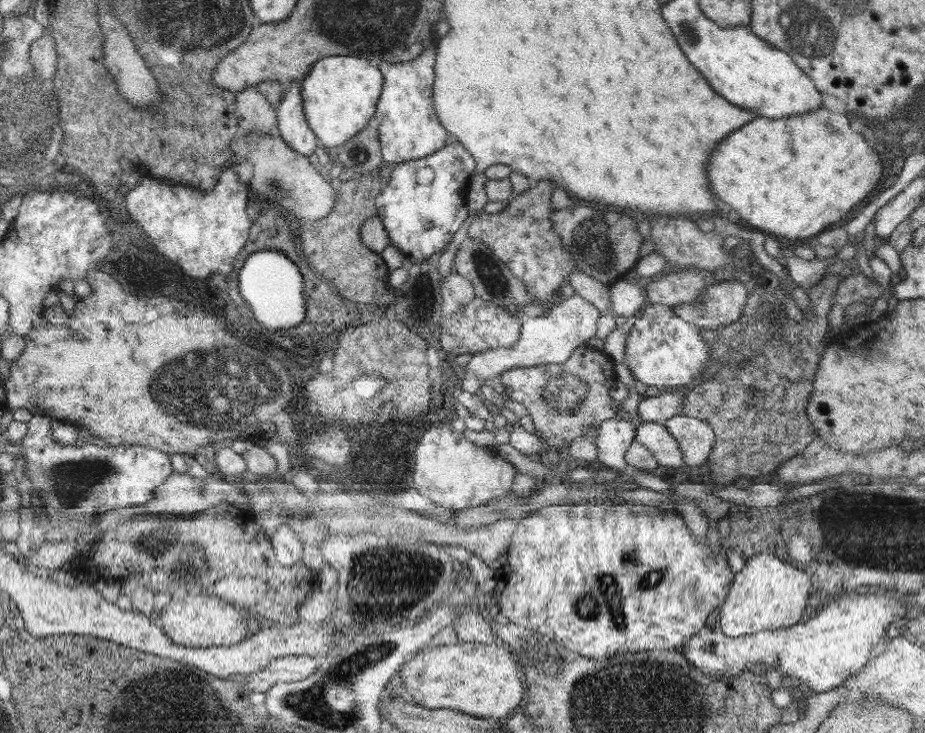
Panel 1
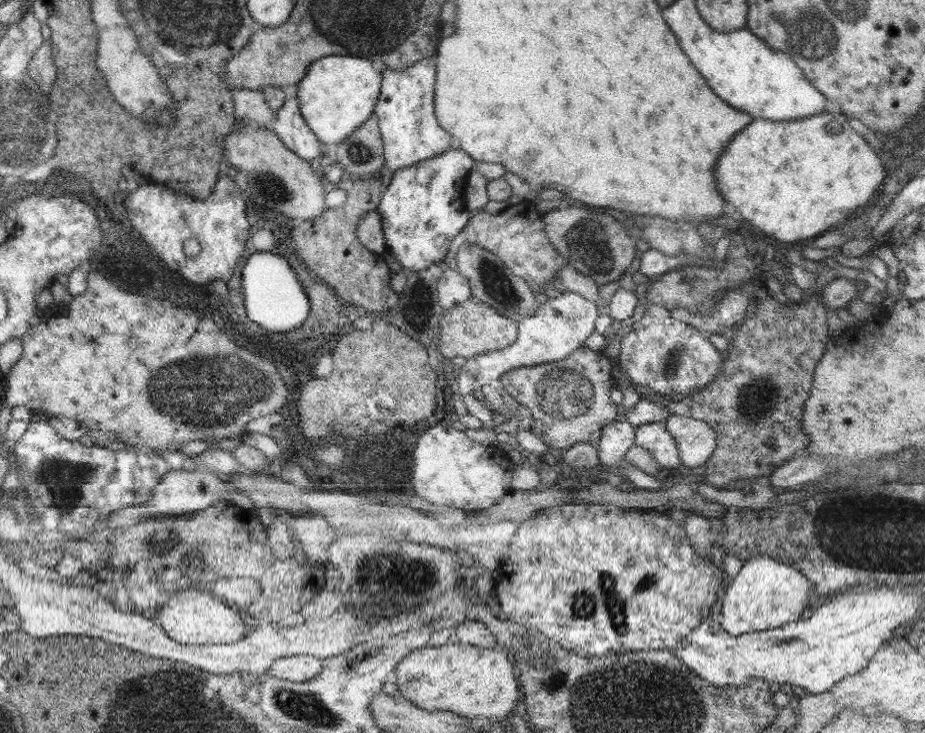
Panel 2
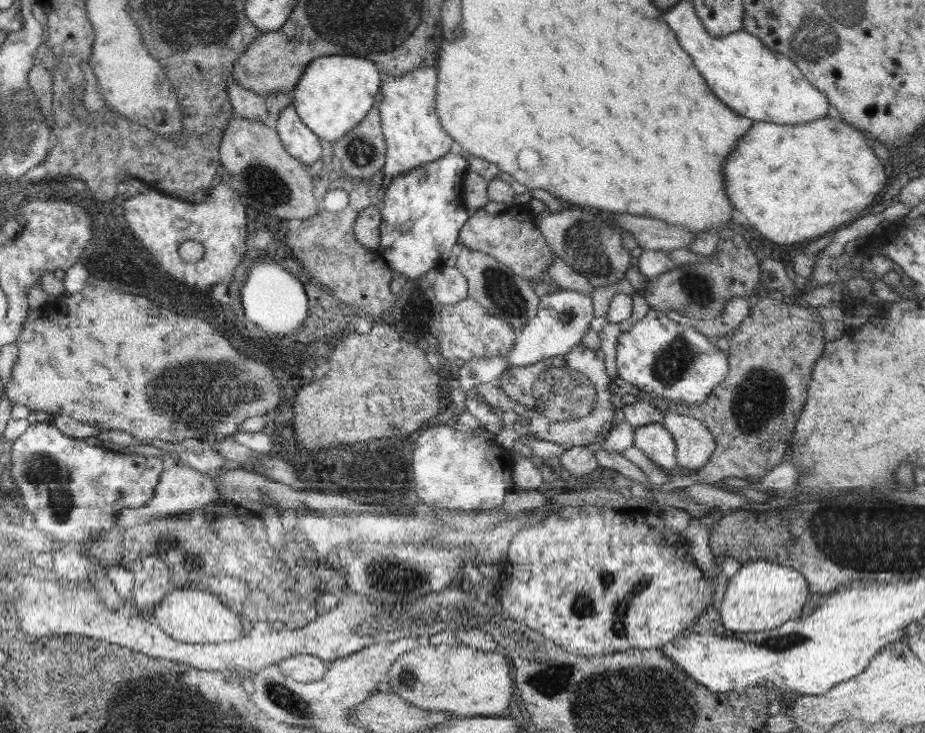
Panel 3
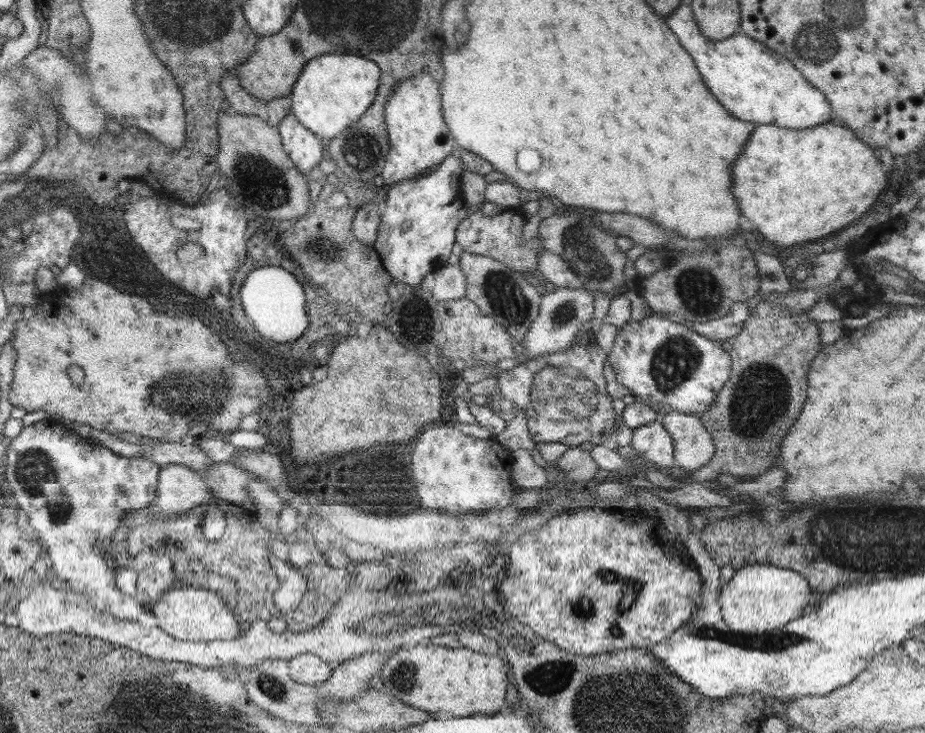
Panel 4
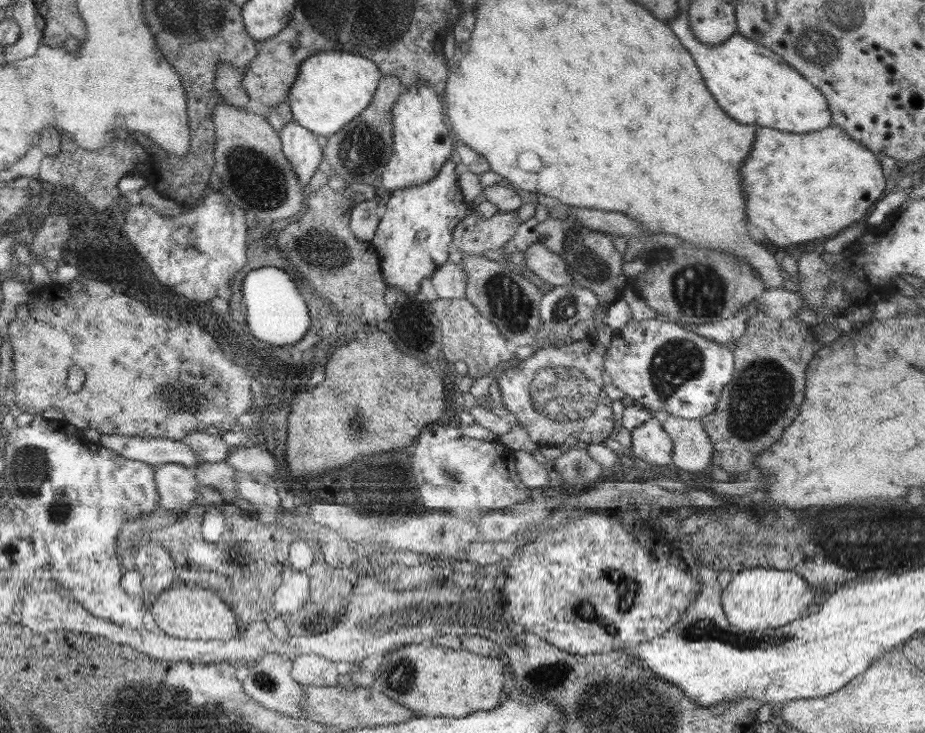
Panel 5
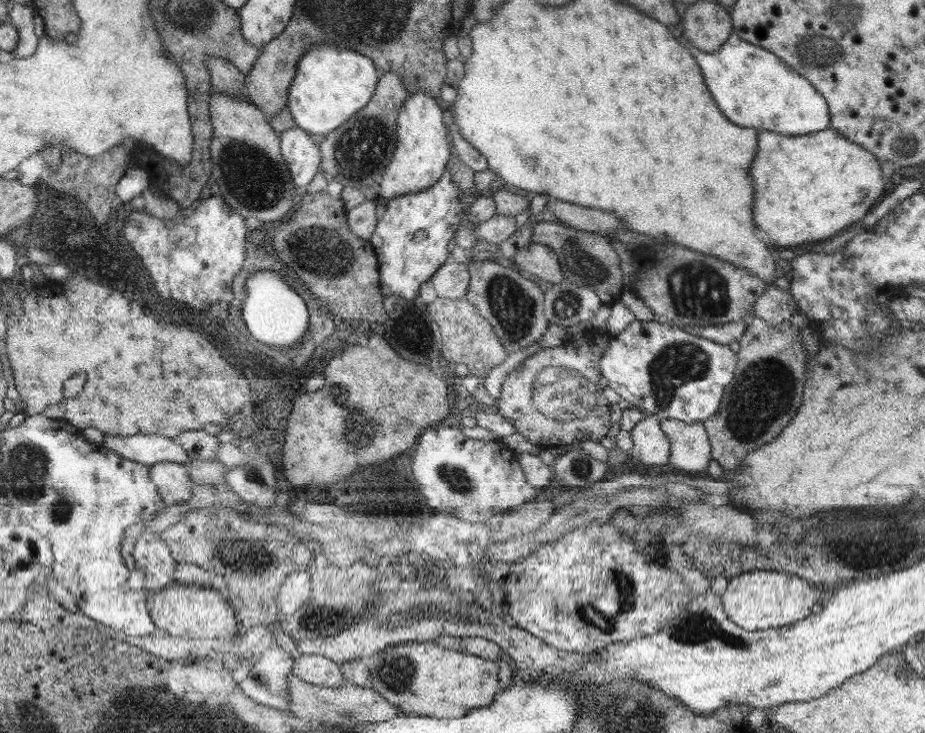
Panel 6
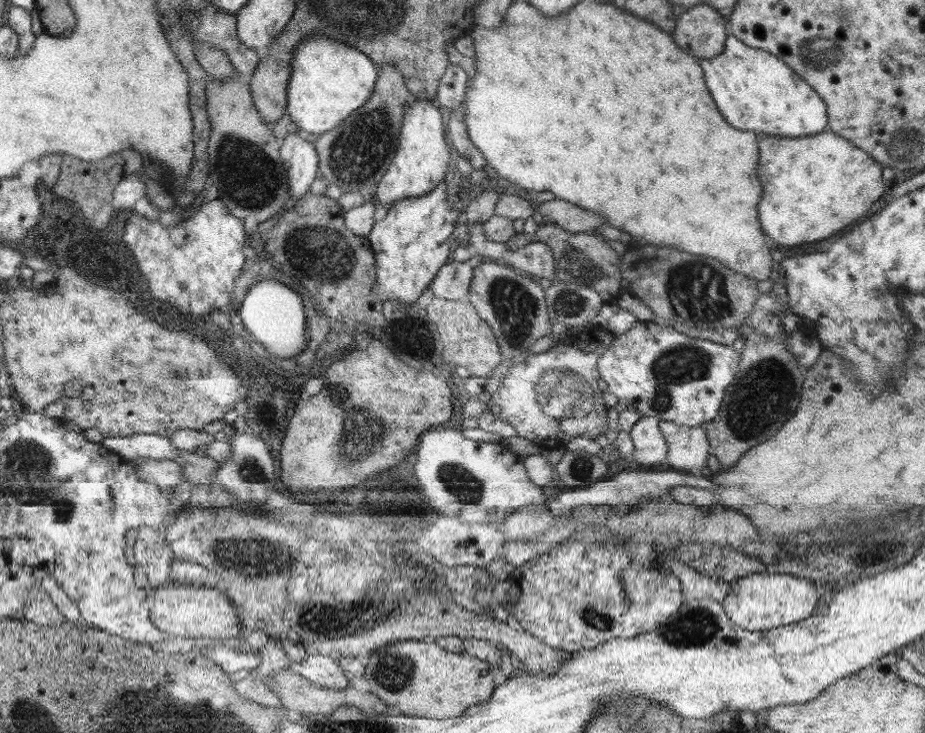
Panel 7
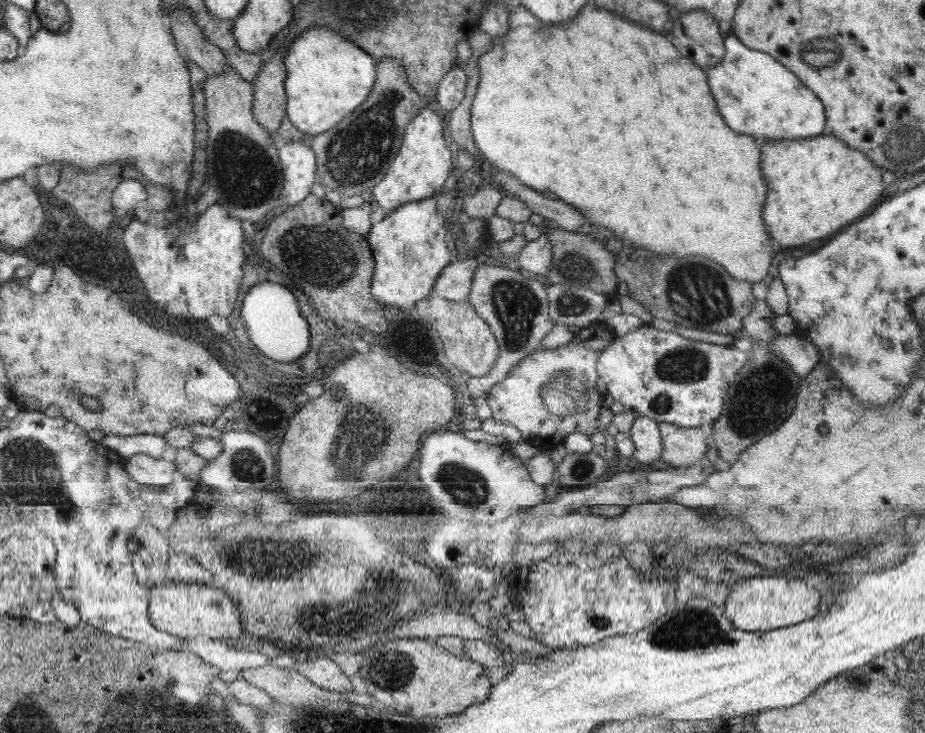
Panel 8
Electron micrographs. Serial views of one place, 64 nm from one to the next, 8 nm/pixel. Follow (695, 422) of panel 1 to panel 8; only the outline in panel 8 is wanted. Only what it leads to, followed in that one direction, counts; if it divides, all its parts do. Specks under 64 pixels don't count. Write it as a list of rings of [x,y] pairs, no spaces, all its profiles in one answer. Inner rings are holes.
[[[659,422],[662,435],[662,459],[673,467],[701,465],[708,452],[707,429],[701,427],[679,427],[667,422]]]

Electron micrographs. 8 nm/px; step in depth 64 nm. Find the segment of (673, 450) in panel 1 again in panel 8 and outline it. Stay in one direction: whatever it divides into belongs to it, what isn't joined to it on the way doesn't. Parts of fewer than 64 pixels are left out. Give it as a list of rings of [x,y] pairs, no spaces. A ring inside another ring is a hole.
[[[637,416],[629,432],[634,443],[634,454],[638,462],[652,463],[662,459],[662,435],[658,421],[644,416]]]

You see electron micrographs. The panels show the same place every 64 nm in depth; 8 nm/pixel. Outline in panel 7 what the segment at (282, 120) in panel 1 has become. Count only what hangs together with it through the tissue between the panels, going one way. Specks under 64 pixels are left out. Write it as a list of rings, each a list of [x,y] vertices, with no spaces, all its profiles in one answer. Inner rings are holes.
[[[288,133],[280,143],[280,158],[288,177],[288,196],[297,201],[309,192],[310,186],[319,174],[318,153],[314,143],[305,139],[305,134]]]

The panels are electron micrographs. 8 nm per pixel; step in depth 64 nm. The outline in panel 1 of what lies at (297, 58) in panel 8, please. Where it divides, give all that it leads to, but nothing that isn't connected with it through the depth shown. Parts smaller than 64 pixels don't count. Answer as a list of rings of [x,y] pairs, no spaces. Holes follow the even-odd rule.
[[[328,56],[318,60],[302,80],[302,108],[320,145],[333,148],[350,140],[373,123],[384,78],[377,64],[354,56]]]

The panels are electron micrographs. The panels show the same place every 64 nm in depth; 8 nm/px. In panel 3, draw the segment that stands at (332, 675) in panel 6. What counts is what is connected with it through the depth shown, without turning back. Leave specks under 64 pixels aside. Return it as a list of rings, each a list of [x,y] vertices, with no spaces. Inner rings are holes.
[[[294,655],[277,663],[279,672],[288,679],[299,683],[321,680],[326,671],[326,664],[312,655]]]

